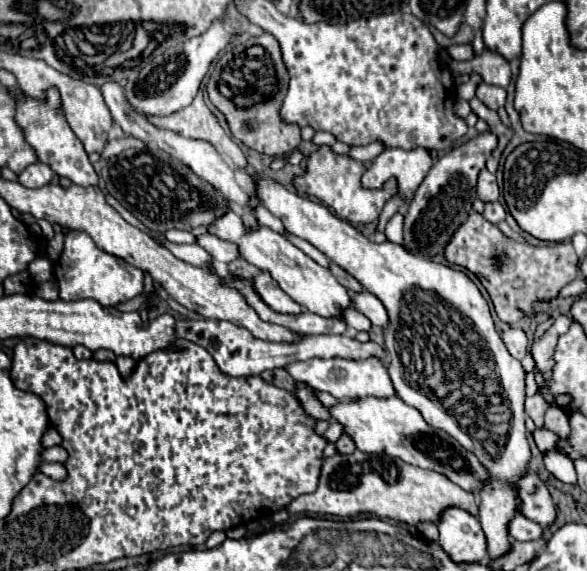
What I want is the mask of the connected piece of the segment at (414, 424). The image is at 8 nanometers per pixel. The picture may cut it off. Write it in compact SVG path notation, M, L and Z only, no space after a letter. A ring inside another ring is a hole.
M364 397L356 401L342 401L332 407L330 413L346 427L346 433L364 453L386 453L390 457L400 457L410 465L418 465L422 469L430 469L448 477L452 483L460 485L468 493L480 493L480 489L492 479L488 469L478 461L472 451L462 447L446 431L428 425L422 419L420 411L406 405L400 397Z

